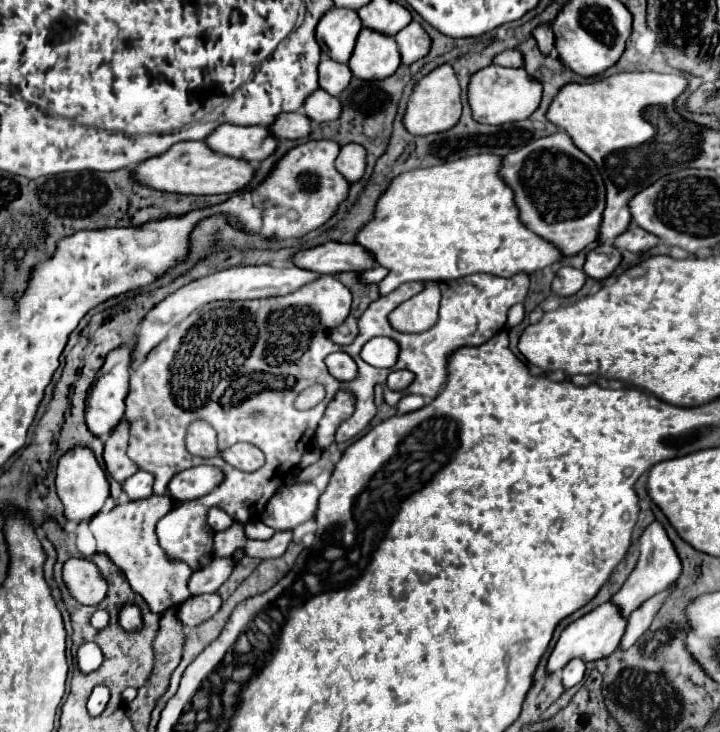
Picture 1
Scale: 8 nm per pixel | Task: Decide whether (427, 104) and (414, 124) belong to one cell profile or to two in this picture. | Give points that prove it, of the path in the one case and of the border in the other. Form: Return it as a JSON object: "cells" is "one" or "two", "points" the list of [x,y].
{"cells":"one","points":[[417,114]]}

